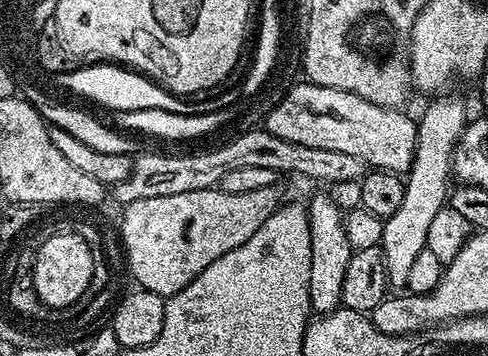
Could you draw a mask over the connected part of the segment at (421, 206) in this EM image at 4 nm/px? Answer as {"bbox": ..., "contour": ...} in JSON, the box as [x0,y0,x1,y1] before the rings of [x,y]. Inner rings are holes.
{"bbox":[379,96,467,288],"contour":[[[437,96],[432,99],[433,102],[429,107],[426,108],[425,111],[422,112],[421,118],[419,117],[419,121],[417,122],[417,147],[415,148],[415,152],[413,153],[413,165],[409,167],[407,171],[407,177],[405,178],[405,191],[403,192],[403,204],[399,204],[399,209],[395,212],[395,216],[391,216],[390,218],[384,219],[383,225],[385,226],[381,230],[381,239],[379,239],[379,245],[381,247],[381,251],[383,252],[383,256],[385,257],[385,263],[387,264],[387,280],[389,281],[390,287],[396,288],[396,286],[400,286],[400,288],[405,288],[408,284],[407,276],[410,275],[410,269],[414,266],[414,261],[418,258],[419,252],[423,252],[425,247],[428,244],[428,233],[431,231],[432,221],[435,220],[435,216],[439,214],[441,210],[446,208],[447,199],[451,193],[451,185],[449,186],[449,178],[451,182],[451,175],[453,174],[453,153],[455,152],[455,148],[457,147],[457,142],[461,138],[461,133],[465,130],[467,125],[467,117],[465,118],[465,106],[460,102],[457,98],[445,98],[449,96]]]}

